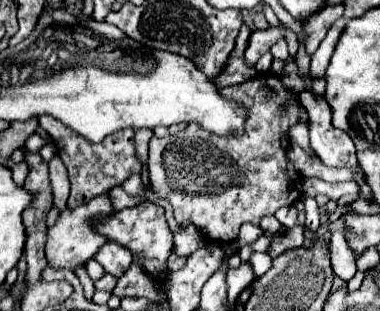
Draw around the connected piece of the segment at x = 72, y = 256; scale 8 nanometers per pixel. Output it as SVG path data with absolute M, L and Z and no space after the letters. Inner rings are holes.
M101 194L97 198L93 198L91 202L79 206L79 208L67 208L59 214L57 222L47 230L47 244L45 244L45 256L49 262L49 268L67 268L67 270L75 270L79 266L85 266L97 252L99 248L105 244L105 238L99 236L97 232L93 232L91 226L91 216L95 214L103 214L109 216L113 214L113 206L107 194Z

